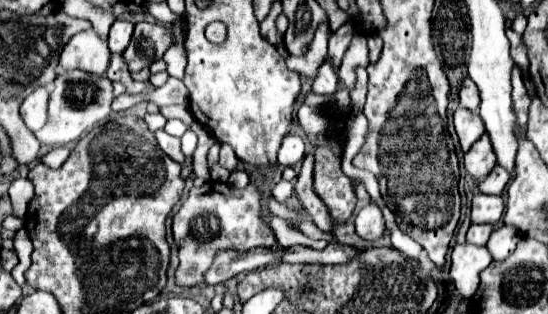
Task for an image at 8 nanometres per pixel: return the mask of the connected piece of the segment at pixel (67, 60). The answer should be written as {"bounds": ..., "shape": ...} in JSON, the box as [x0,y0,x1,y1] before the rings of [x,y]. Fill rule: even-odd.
{"bounds":[57,28,111,76],"shape":[[[89,28],[89,30],[75,34],[67,42],[67,46],[61,52],[57,72],[81,68],[85,72],[103,76],[109,66],[109,56],[111,56],[111,52],[109,52],[107,42],[103,38],[99,38],[93,28]]]}

